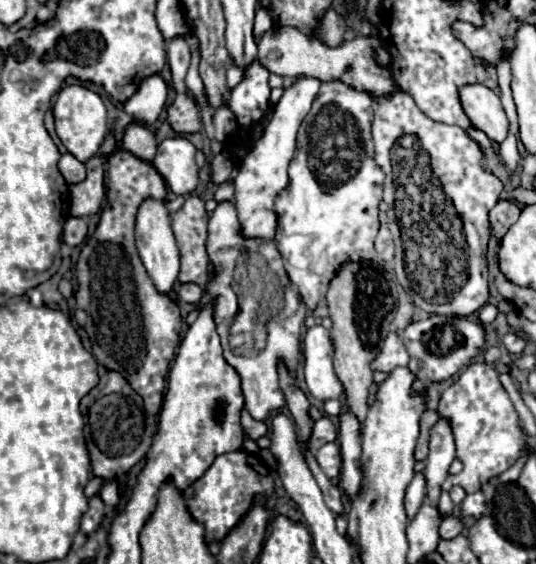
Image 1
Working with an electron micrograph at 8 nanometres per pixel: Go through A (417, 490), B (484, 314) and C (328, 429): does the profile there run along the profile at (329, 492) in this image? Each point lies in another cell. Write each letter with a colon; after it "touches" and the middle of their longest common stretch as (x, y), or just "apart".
A: apart
B: apart
C: touches (310, 448)

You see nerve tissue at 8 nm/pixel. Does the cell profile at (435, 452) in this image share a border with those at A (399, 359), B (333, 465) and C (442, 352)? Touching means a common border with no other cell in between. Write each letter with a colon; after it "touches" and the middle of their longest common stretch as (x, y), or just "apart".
A: apart
B: apart
C: apart

